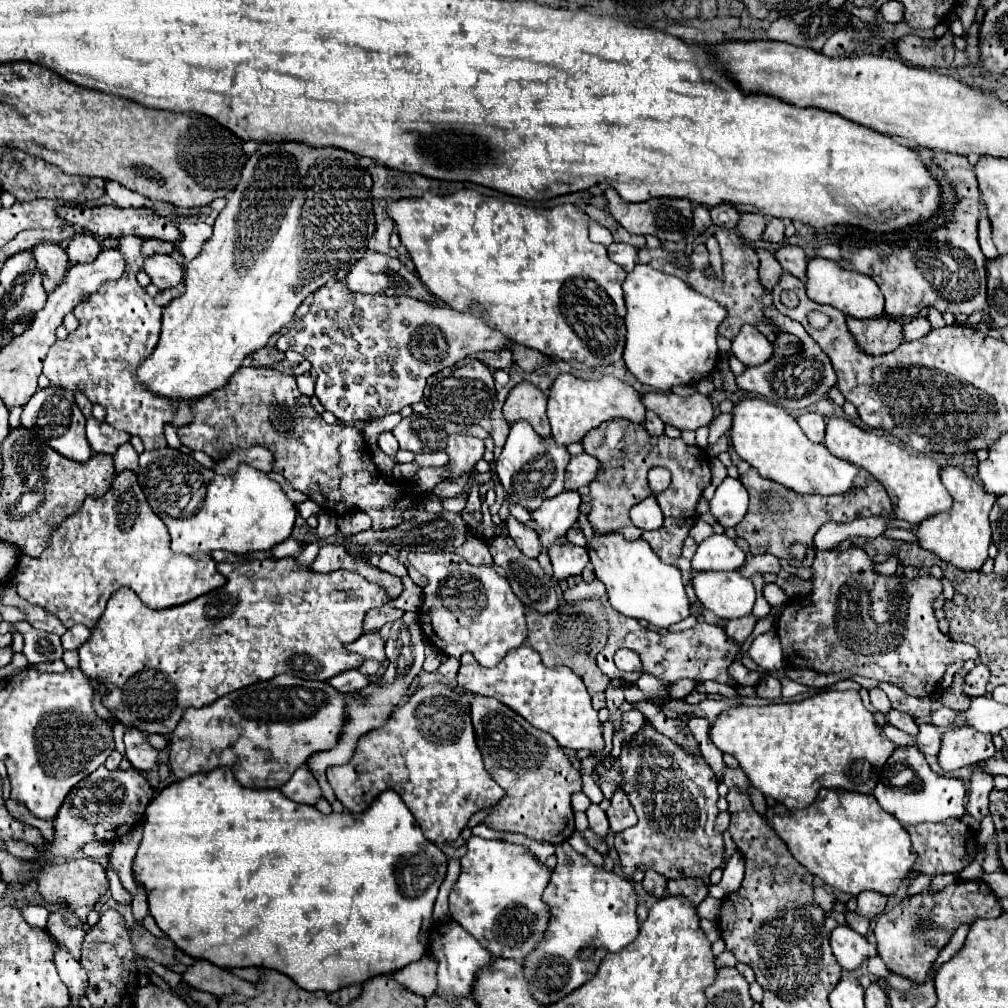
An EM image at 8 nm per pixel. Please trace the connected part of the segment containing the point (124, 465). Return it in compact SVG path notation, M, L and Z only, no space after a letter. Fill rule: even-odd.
M129 442L119 446L113 460L115 460L115 470L117 472L121 472L121 470L135 470L137 472L137 468L139 468L139 454L135 452L135 448Z

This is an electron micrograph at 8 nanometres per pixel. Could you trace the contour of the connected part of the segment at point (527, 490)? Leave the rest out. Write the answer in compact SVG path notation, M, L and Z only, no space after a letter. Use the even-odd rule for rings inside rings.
M515 422L511 426L511 432L507 436L507 442L503 446L503 452L495 464L495 472L499 476L499 482L503 484L505 492L509 494L511 502L521 504L523 508L539 508L539 504L547 498L553 498L563 492L563 478L565 468L569 464L571 454L565 446L557 446L553 436L541 438L531 424L527 422Z

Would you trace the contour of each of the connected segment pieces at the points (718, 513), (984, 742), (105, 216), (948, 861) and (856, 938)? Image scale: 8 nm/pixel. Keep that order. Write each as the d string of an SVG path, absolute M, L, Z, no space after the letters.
M727 476L717 486L717 492L715 492L713 500L709 502L709 506L711 506L711 512L717 518L717 522L723 528L729 528L729 526L737 526L743 520L743 516L747 512L747 502L749 502L749 496L747 496L747 490L743 488L741 480Z
M963 726L957 730L951 730L943 736L943 746L939 752L939 764L943 772L959 770L963 766L979 764L991 756L995 756L993 736L977 732L975 728Z
M61 206L59 210L59 218L67 220L67 224L79 226L99 238L107 238L107 236L127 236L127 234L135 234L141 238L159 238L159 240L167 240L173 244L179 244L183 240L179 228L155 214L149 208L115 208L115 206L99 206L99 208L79 208L79 206Z
M945 820L939 824L915 824L915 826L903 826L909 836L911 836L911 850L915 850L917 854L917 864L911 870L913 874L949 874L949 872L961 872L963 868L967 868L975 856L977 856L977 832L973 828L969 828L967 824L963 824L961 820Z
M837 926L831 932L831 948L837 962L847 972L857 970L865 960L877 956L875 944L867 942L865 936L857 934L849 926Z

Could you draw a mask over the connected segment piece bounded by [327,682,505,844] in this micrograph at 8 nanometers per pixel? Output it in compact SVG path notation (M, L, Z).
M441 682L419 688L405 704L395 708L383 728L359 740L351 762L331 766L327 778L337 800L351 812L365 812L385 790L397 792L433 844L457 840L475 812L489 810L505 794L485 770L475 744L471 694Z

